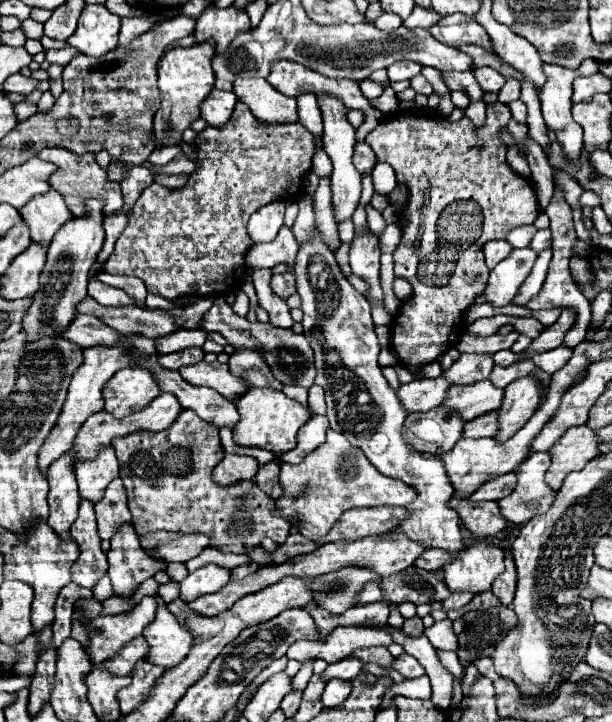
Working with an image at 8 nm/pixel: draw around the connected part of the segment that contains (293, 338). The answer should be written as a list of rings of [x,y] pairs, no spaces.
[[[215,299],[211,309],[203,315],[203,323],[201,323],[203,331],[217,331],[221,333],[227,343],[231,343],[233,347],[251,347],[251,349],[259,349],[265,357],[265,361],[269,363],[273,375],[285,385],[285,383],[295,383],[301,387],[311,387],[313,379],[315,379],[315,363],[313,363],[313,349],[309,347],[305,335],[297,335],[291,329],[281,329],[281,327],[273,327],[271,323],[251,323],[245,317],[239,317],[227,303],[225,299]]]

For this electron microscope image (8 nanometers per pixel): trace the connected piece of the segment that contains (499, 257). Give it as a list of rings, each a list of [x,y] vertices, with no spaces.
[[[489,241],[489,243],[485,243],[485,247],[483,247],[483,253],[485,253],[485,263],[487,263],[487,267],[489,269],[493,269],[499,261],[503,261],[509,253],[511,253],[511,245],[507,243],[507,241]]]

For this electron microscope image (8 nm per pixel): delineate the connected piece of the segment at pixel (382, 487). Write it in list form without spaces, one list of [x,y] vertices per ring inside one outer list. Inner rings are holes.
[[[329,429],[327,441],[317,447],[317,451],[313,451],[309,457],[305,457],[299,465],[289,465],[289,463],[281,463],[281,475],[279,481],[283,485],[285,495],[281,499],[277,499],[277,509],[281,511],[281,515],[291,521],[293,517],[299,519],[299,531],[311,539],[317,541],[319,537],[323,537],[333,523],[347,511],[353,507],[381,507],[381,505],[409,505],[415,497],[417,491],[411,489],[409,485],[405,485],[399,479],[391,479],[381,475],[367,459],[361,451],[357,451],[357,447],[353,447],[341,433]]]

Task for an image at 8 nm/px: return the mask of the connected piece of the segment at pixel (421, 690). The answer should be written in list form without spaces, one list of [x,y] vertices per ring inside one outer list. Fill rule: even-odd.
[[[427,675],[417,677],[417,679],[405,679],[403,683],[395,683],[387,695],[389,697],[403,695],[403,697],[411,697],[411,699],[429,699],[431,697],[431,685],[429,685]]]

